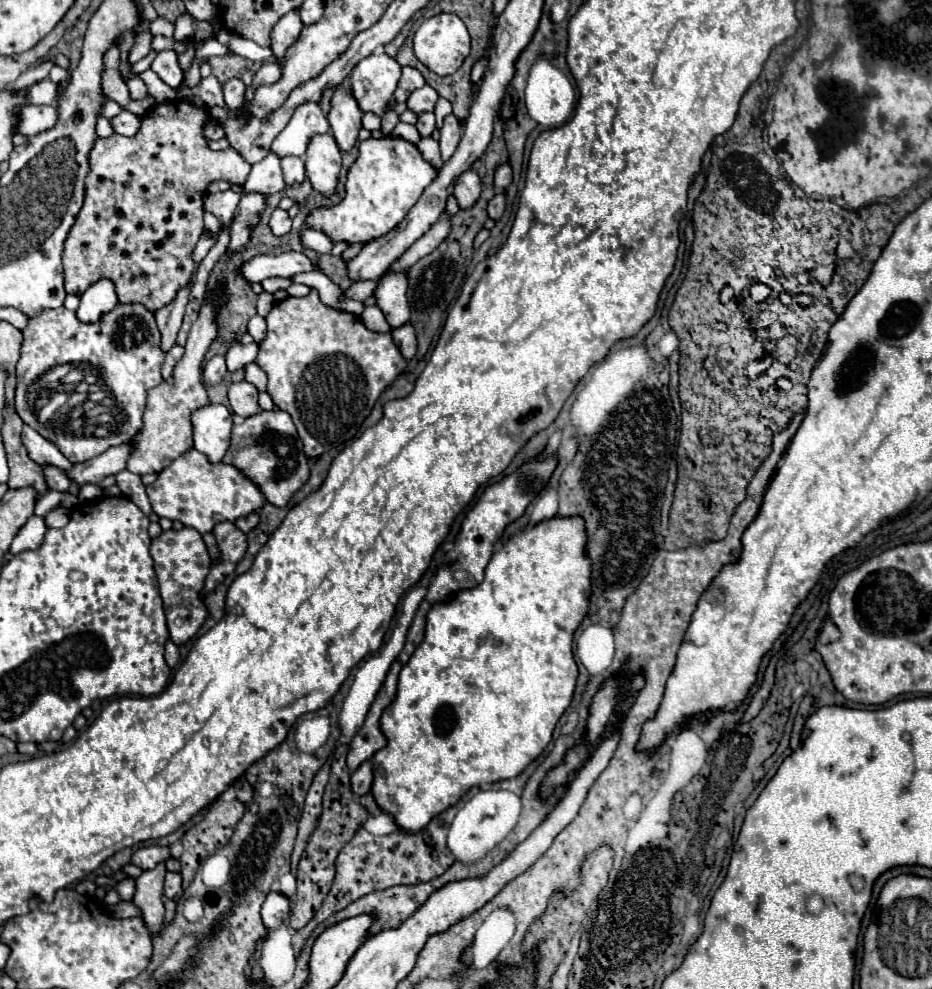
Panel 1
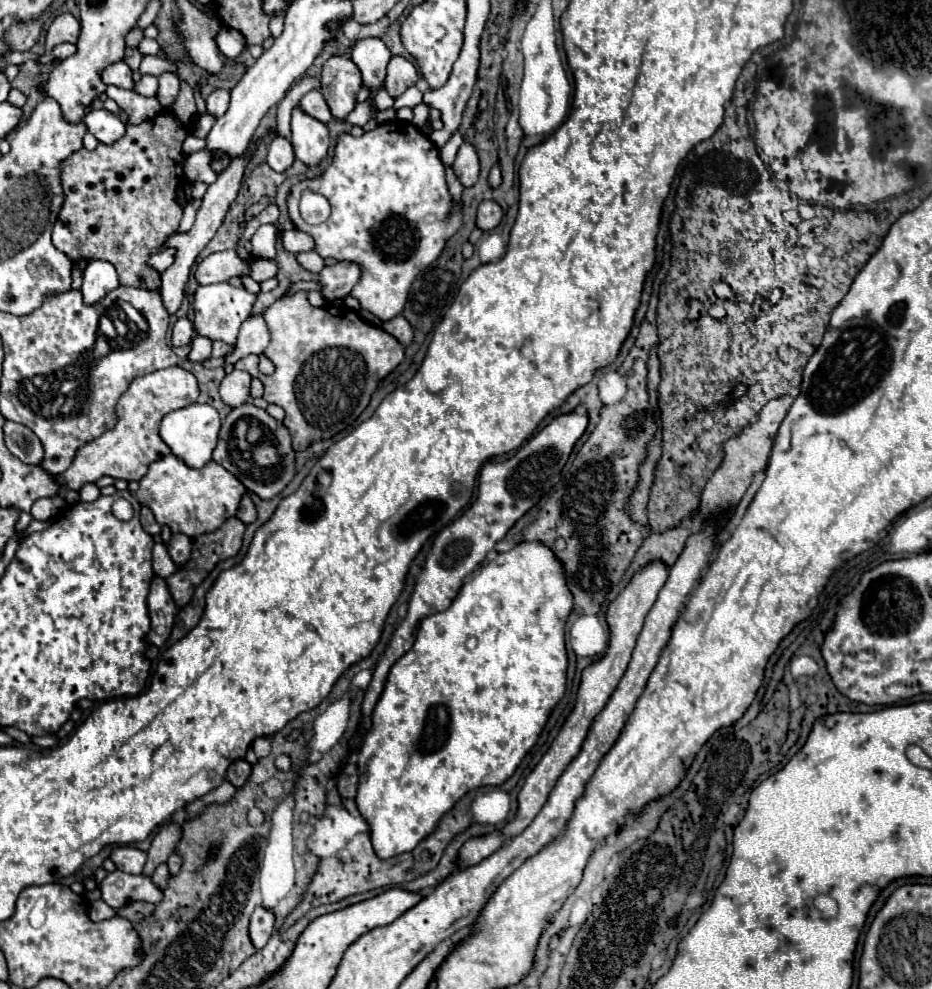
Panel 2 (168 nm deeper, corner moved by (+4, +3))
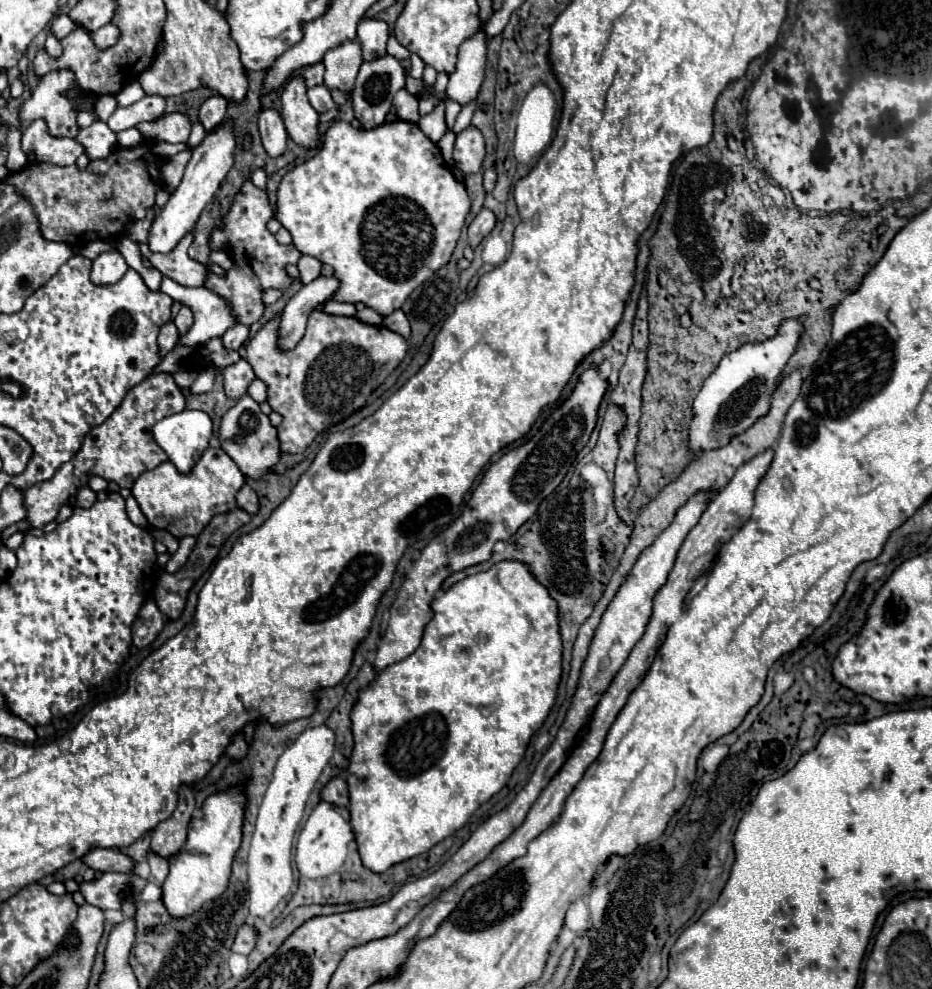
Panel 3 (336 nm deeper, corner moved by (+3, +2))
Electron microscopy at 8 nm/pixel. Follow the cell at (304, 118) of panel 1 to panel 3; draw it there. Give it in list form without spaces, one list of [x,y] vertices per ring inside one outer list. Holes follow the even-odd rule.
[[[323,84],[309,88],[309,90],[307,90],[307,96],[309,96],[311,106],[313,106],[319,114],[323,114],[323,112],[327,112],[329,108],[335,106],[335,102],[333,102],[333,98],[331,98],[331,92],[329,92],[327,86],[323,86]]]

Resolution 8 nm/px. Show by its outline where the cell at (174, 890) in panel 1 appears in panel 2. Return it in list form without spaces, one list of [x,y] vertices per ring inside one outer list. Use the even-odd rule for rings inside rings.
[[[166,863],[158,865],[158,867],[156,867],[156,871],[152,873],[152,877],[150,877],[150,879],[154,881],[154,885],[158,885],[160,889],[164,889],[164,887],[168,885],[168,879],[170,879],[170,873],[168,873],[168,865],[166,865]]]

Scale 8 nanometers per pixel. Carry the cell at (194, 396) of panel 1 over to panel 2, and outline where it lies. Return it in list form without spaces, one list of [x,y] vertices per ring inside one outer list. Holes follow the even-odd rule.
[[[182,367],[158,369],[154,373],[136,377],[130,383],[128,391],[118,399],[116,425],[104,431],[100,437],[88,441],[84,447],[80,447],[66,473],[54,477],[54,481],[60,485],[60,491],[68,491],[68,489],[80,491],[84,483],[94,483],[104,475],[112,479],[140,481],[148,473],[150,463],[170,455],[168,445],[158,435],[162,417],[174,409],[192,405],[196,399],[198,399],[196,377],[184,371]]]

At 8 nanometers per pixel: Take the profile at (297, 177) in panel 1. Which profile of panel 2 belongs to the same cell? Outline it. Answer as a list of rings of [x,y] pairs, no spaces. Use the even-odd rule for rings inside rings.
[[[272,131],[272,137],[270,137],[270,143],[268,143],[266,161],[274,171],[278,171],[278,173],[286,171],[294,163],[292,143],[288,139],[284,139],[282,135],[278,135],[276,131]]]

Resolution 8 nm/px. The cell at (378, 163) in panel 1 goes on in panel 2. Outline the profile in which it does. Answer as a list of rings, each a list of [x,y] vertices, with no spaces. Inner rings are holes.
[[[392,119],[380,123],[362,137],[340,133],[334,149],[334,161],[324,169],[324,173],[316,179],[304,179],[292,185],[288,193],[288,215],[298,231],[308,233],[314,239],[314,251],[320,257],[334,257],[336,261],[352,261],[360,265],[360,281],[350,295],[360,301],[362,309],[370,311],[380,321],[388,321],[402,313],[408,301],[410,285],[418,273],[440,257],[448,239],[462,227],[462,201],[452,199],[446,187],[440,151],[430,137],[424,137],[424,133],[408,121]],[[304,189],[312,189],[330,201],[332,213],[328,221],[308,225],[300,217],[298,201]]]

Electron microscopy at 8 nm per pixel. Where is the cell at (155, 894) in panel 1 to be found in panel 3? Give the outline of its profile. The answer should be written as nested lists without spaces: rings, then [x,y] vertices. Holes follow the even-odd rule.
[[[181,786],[179,790],[179,804],[169,820],[157,824],[151,832],[151,852],[159,854],[161,858],[175,856],[185,840],[187,840],[187,826],[191,822],[195,810],[195,798],[191,786]]]

